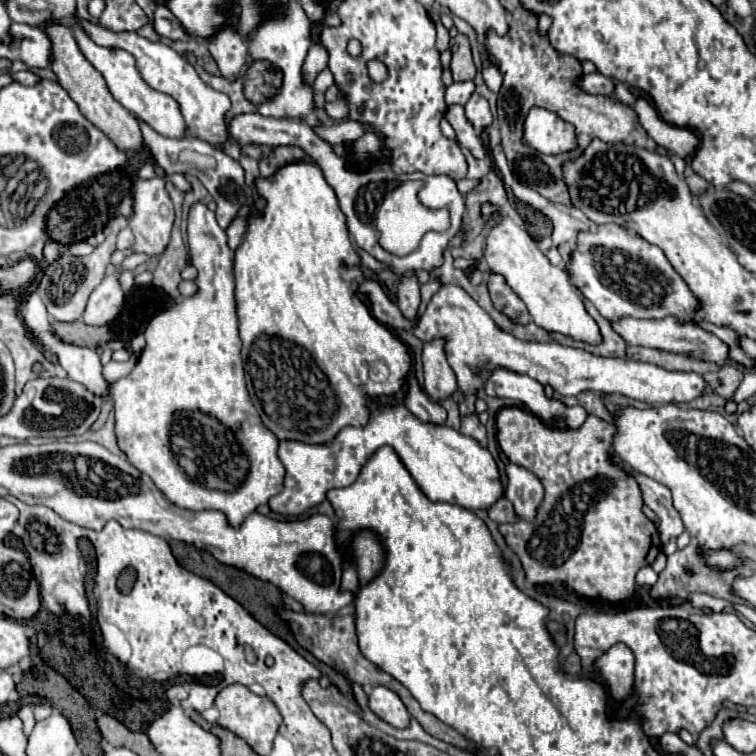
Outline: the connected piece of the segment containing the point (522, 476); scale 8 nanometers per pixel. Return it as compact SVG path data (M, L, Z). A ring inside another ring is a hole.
M508 463L504 471L508 477L504 497L508 501L512 501L518 517L532 521L536 517L536 509L544 497L542 483L538 481L538 477L532 471L528 471L526 467L520 467L516 463Z

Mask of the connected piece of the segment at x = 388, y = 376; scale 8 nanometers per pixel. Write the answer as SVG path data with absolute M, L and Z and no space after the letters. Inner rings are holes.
M298 161L282 167L270 179L260 177L256 187L268 201L264 217L252 219L234 255L236 311L248 391L264 425L278 439L328 443L342 427L360 427L368 421L368 397L400 391L412 359L406 345L372 319L366 303L356 295L356 283L364 281L360 259L348 239L336 193L324 181L320 167L312 161Z

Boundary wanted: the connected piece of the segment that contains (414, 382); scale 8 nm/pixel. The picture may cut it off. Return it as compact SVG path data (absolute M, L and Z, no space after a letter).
M410 373L406 385L408 385L408 389L406 389L406 401L404 403L416 417L430 421L430 423L444 423L446 421L446 411L442 409L440 403L434 403L428 399L428 395L418 385L418 379L414 373Z

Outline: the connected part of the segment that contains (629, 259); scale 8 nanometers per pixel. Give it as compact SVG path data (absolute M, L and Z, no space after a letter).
M614 223L602 225L598 231L580 233L578 247L566 271L574 287L592 301L608 321L620 319L620 315L632 315L636 319L662 319L664 315L692 319L698 307L696 297L664 257L664 251Z

